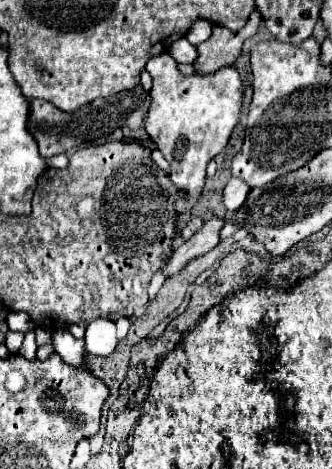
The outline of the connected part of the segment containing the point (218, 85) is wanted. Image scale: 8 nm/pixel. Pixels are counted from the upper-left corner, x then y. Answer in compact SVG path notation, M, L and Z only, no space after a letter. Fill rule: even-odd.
M162 52L146 64L152 74L152 104L146 118L146 132L156 142L158 150L170 164L170 180L186 190L184 200L178 202L178 232L190 218L190 210L198 200L204 180L206 164L218 156L230 140L234 126L240 120L240 110L244 104L244 82L234 66L222 66L214 74L204 76L182 76L176 70L176 62L168 52Z

